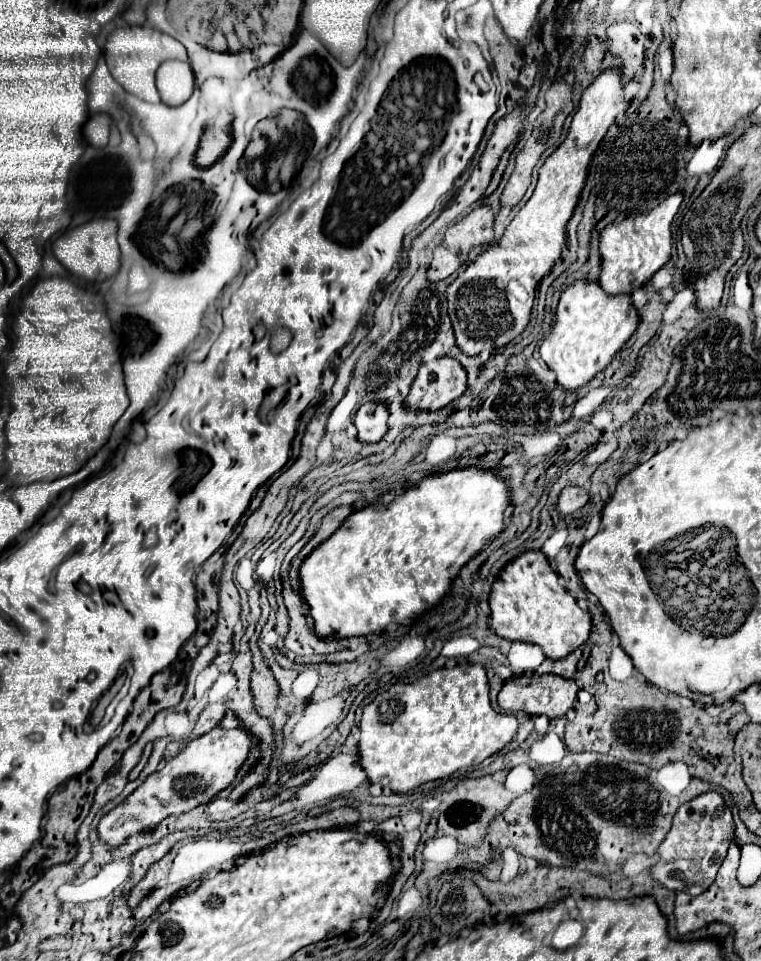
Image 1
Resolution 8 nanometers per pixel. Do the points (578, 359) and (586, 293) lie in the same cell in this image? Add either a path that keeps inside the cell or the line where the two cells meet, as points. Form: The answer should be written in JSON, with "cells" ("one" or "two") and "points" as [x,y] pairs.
{"cells":"one","points":[[580,324]]}

